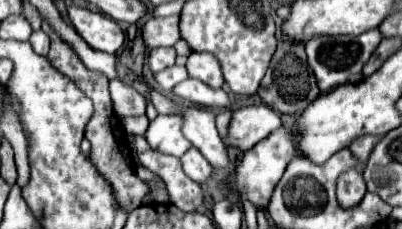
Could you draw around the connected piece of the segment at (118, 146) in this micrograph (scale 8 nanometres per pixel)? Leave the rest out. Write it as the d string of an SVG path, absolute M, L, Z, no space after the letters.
M43 24L43 30L51 36L51 50L49 50L49 62L61 70L63 74L67 74L75 86L87 96L93 100L93 116L85 128L85 138L91 142L91 154L89 154L89 160L93 160L93 164L97 166L97 170L111 182L113 186L113 194L117 198L117 202L127 208L129 212L135 210L137 206L141 206L141 198L149 192L145 186L145 182L141 182L141 178L137 178L135 174L135 162L131 158L131 150L129 150L129 142L127 142L127 136L125 136L125 130L119 122L119 118L115 116L113 112L113 104L111 104L111 96L109 96L109 80L103 76L103 74L97 74L93 70L87 70L85 64L77 58L77 54L65 44L61 42L61 38L57 34L51 32L49 26Z

